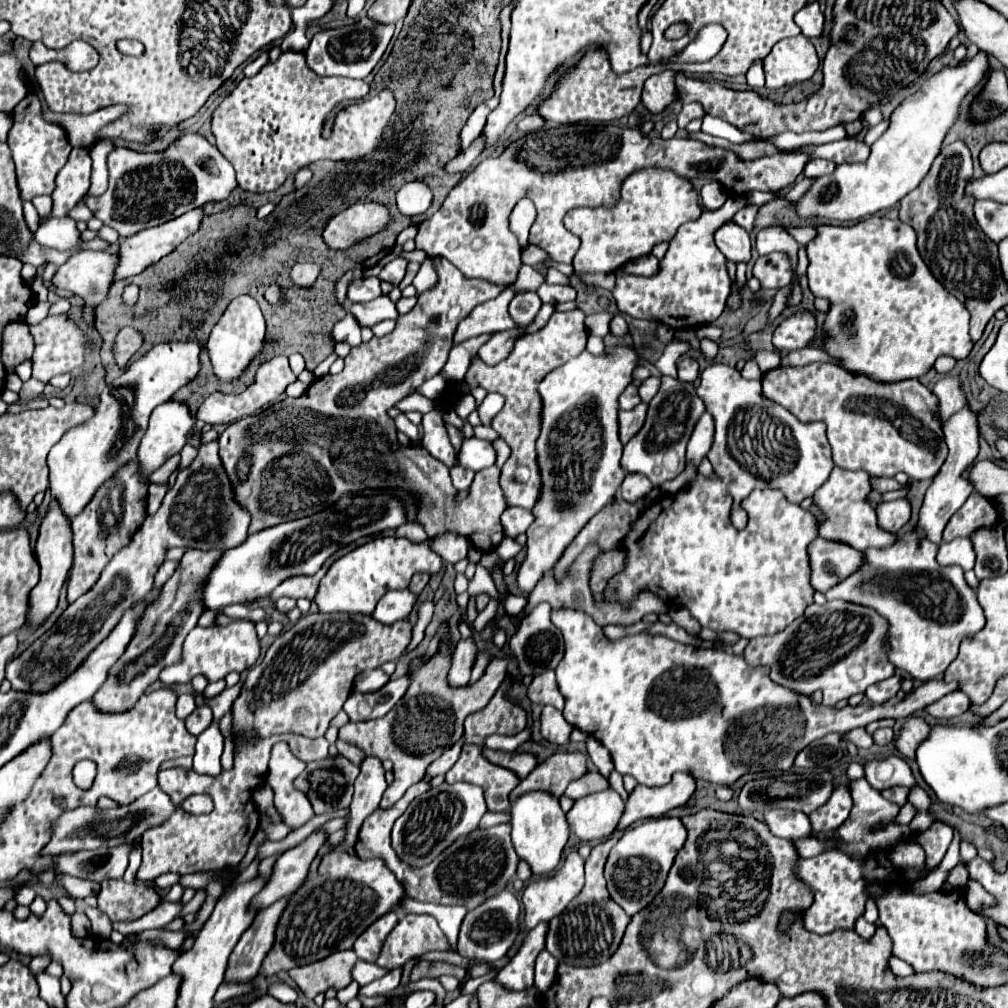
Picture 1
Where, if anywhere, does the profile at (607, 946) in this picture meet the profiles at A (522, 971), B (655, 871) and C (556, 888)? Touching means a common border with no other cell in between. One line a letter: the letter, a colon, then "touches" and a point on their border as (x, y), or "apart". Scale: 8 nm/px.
A: touches (544, 935)
B: touches (605, 883)
C: touches (574, 896)

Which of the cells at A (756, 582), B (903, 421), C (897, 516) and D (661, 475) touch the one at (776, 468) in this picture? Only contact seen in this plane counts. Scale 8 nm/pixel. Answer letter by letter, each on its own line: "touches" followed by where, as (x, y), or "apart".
A: touches (783, 495)
B: touches (800, 420)
C: apart
D: touches (700, 399)

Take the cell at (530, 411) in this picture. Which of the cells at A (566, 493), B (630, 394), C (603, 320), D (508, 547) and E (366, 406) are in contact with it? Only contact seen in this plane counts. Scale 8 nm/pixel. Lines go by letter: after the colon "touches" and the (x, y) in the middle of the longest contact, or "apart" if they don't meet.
A: touches (541, 424)
B: apart
C: touches (584, 326)
D: apart
E: touches (501, 488)

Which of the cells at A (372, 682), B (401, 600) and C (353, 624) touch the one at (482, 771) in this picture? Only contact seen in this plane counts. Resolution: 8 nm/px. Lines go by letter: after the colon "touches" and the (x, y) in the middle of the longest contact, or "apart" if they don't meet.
A: apart
B: apart
C: apart

